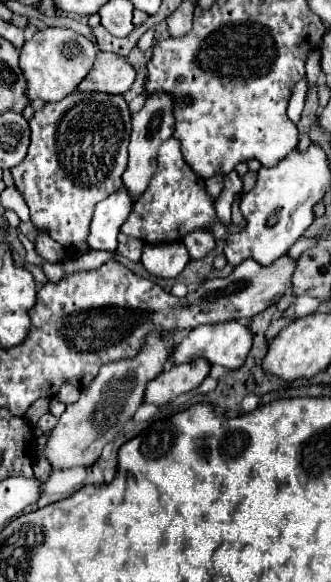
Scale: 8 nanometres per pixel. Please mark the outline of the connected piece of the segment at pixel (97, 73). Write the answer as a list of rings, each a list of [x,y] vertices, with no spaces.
[[[99,53],[91,73],[81,81],[77,91],[101,91],[101,93],[125,93],[135,79],[133,67],[119,55]]]

